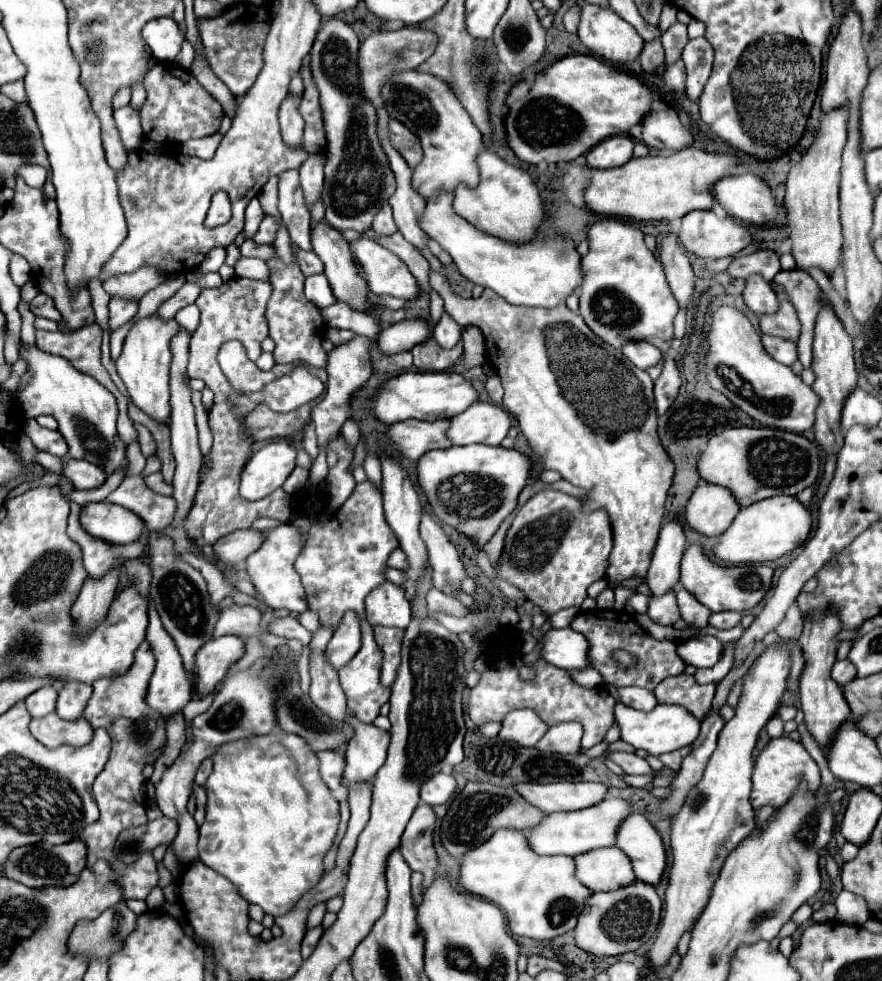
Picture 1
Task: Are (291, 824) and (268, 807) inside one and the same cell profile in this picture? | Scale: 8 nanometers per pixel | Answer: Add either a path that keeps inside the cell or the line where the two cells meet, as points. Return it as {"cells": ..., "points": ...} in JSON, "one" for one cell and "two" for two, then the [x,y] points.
{"cells":"one","points":[[281,815]]}

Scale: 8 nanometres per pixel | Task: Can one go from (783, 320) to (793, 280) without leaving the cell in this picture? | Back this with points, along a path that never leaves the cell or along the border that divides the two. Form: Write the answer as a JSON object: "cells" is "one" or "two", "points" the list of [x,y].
{"cells":"two","points":[[772,283],[778,284],[785,291],[786,297],[795,307],[797,316],[801,321],[801,335],[796,343]]}

